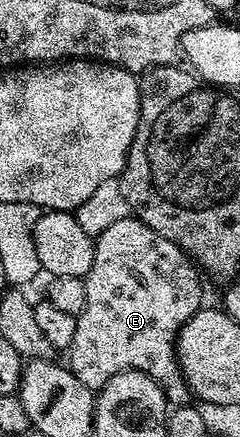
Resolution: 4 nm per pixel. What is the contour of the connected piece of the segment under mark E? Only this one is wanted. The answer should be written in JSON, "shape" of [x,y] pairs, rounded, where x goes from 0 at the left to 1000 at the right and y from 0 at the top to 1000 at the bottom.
{"shape":[[[533,494],[488,513],[458,515],[396,545],[388,613],[371,613],[354,638],[354,705],[321,721],[304,787],[275,803],[275,835],[354,879],[354,888],[408,895],[488,851],[567,847],[604,851],[679,892],[717,931],[792,929],[804,904],[746,840],[738,785],[746,753],[850,698],[846,645],[817,602],[721,549],[688,549],[671,531],[638,531],[621,513],[571,497]]]}

